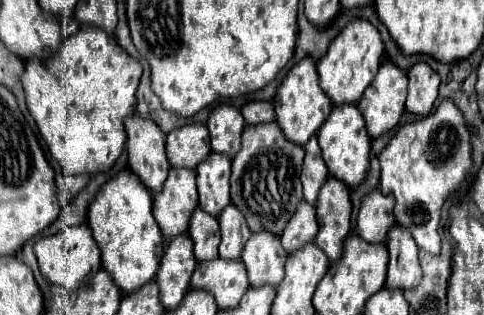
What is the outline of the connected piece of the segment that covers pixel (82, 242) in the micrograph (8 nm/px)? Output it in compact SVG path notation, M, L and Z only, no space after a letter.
M74 225L74 227L66 227L64 231L38 239L34 243L34 253L38 259L38 267L40 273L46 281L62 285L68 291L74 291L80 287L80 283L94 275L94 271L98 271L96 267L100 267L100 249L92 237L92 231L88 225Z

